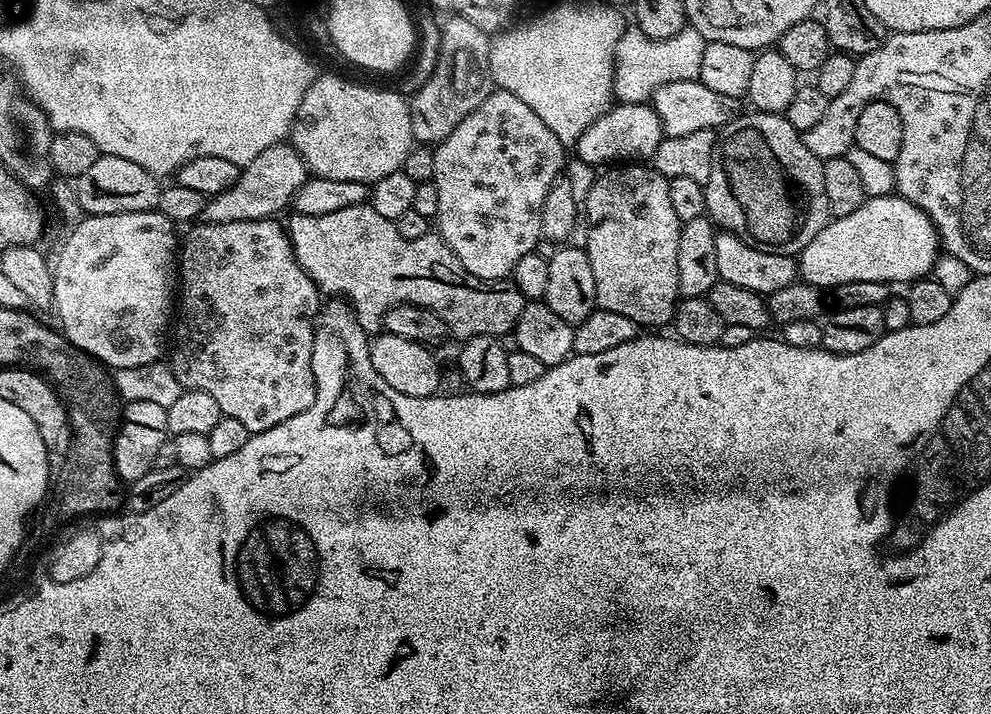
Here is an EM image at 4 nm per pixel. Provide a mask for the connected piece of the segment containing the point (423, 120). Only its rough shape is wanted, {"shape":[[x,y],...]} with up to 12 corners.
{"shape":[[449,17],[411,97],[413,139],[434,146],[491,91],[491,37]]}

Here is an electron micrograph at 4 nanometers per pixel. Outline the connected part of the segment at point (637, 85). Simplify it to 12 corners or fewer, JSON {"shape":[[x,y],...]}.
{"shape":[[685,26],[615,42],[613,97],[647,103],[666,82],[700,77],[707,40]]}

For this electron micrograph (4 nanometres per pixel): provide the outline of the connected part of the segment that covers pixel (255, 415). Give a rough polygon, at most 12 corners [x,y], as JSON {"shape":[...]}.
{"shape":[[269,218],[178,248],[181,389],[249,434],[314,402],[322,293]]}

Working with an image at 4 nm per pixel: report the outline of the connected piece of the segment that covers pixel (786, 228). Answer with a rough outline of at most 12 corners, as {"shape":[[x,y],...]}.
{"shape":[[787,115],[716,137],[713,224],[798,254],[828,225],[824,161]]}

